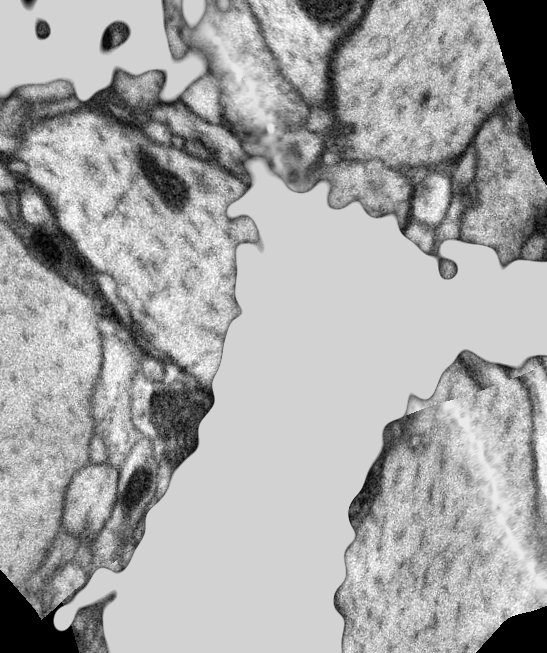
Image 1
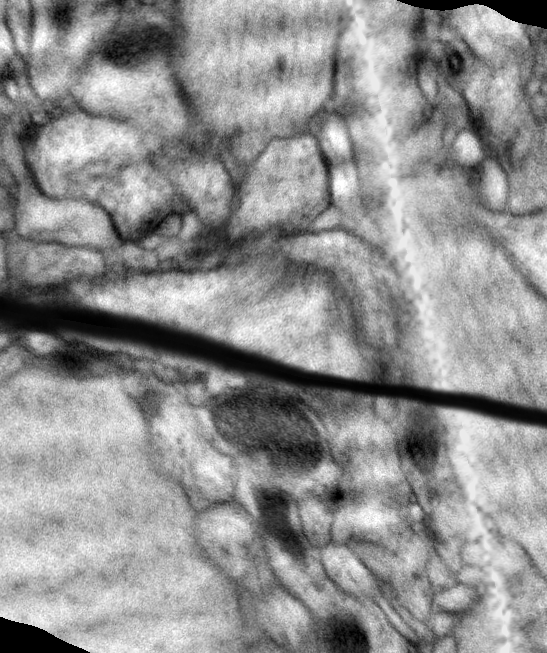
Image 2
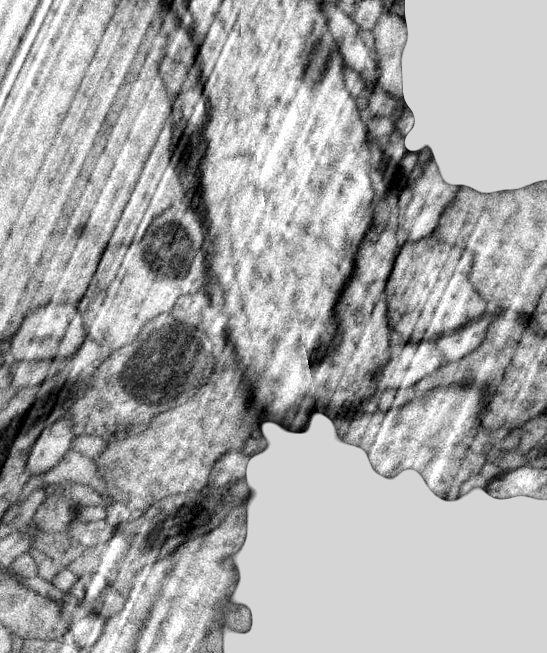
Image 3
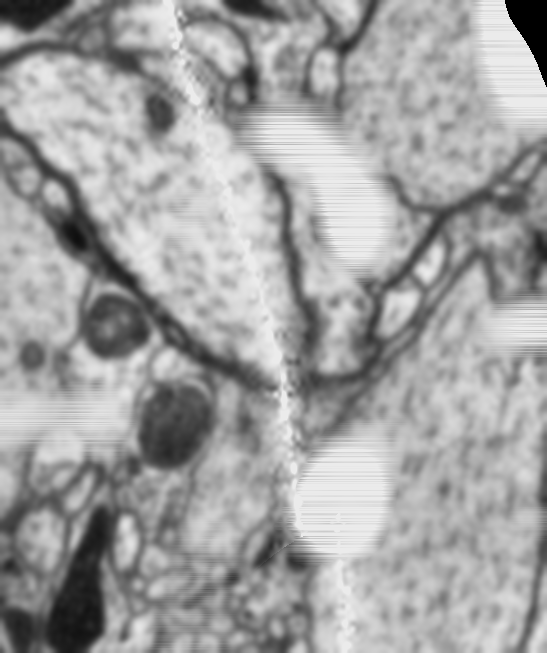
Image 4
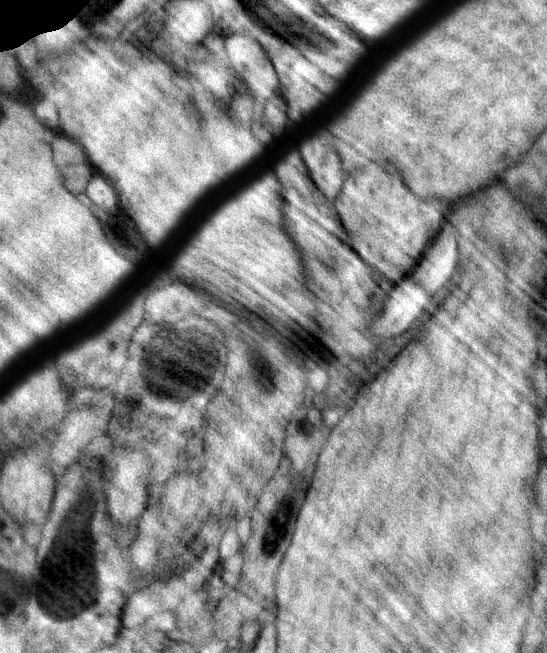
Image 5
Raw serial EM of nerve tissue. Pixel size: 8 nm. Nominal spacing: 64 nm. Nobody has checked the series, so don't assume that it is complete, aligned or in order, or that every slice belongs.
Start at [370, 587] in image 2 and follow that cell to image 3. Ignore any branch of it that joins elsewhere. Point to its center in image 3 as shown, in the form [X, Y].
[52, 443]

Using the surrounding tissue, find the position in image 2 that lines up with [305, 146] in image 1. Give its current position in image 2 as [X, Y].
[213, 187]

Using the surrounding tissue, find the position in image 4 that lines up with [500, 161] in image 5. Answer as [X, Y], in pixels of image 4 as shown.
[488, 180]

